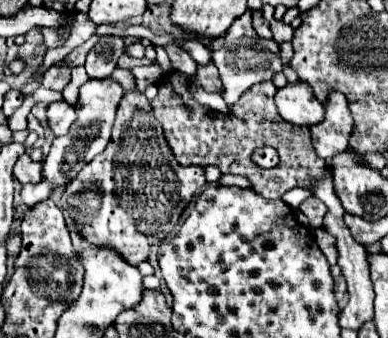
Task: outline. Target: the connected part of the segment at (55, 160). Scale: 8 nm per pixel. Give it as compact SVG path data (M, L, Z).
M113 78L89 80L89 82L85 82L81 86L79 102L75 104L77 120L73 122L73 126L67 132L67 136L59 136L59 138L53 140L49 156L43 162L45 180L41 180L39 184L27 184L21 190L21 198L23 198L23 202L27 206L33 206L33 204L37 204L41 200L47 200L45 194L51 196L53 194L53 186L63 186L63 184L71 182L81 172L81 168L85 164L89 164L97 154L101 154L105 150L105 146L107 146L107 142L111 138L111 128L113 128L115 112L117 112L117 106L119 106L123 96L125 96L125 90Z

